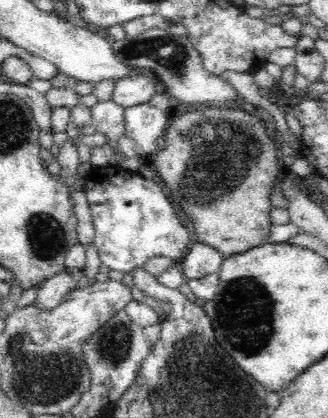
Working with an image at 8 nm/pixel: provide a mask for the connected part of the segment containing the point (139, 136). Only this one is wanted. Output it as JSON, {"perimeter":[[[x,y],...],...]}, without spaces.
{"perimeter":[[[149,102],[124,108],[123,135],[135,141],[143,159],[163,148],[163,136],[170,124],[172,113],[159,109]]]}

